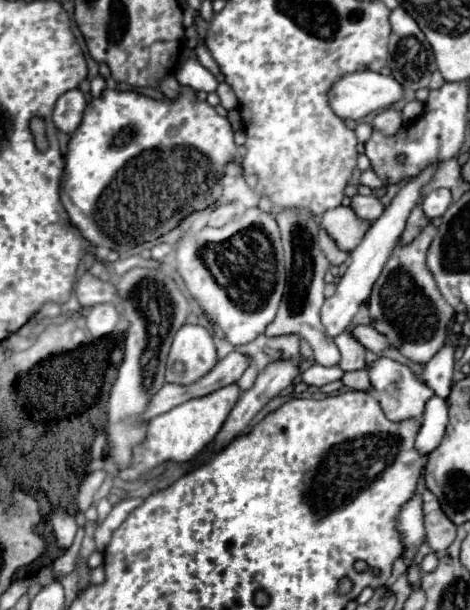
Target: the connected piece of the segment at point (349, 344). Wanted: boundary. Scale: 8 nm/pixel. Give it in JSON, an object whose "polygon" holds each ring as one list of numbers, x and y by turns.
{"polygon":[[343,331,335,337,335,345,341,351,339,367,343,371,359,371,365,369,365,349,351,337,351,333]]}

